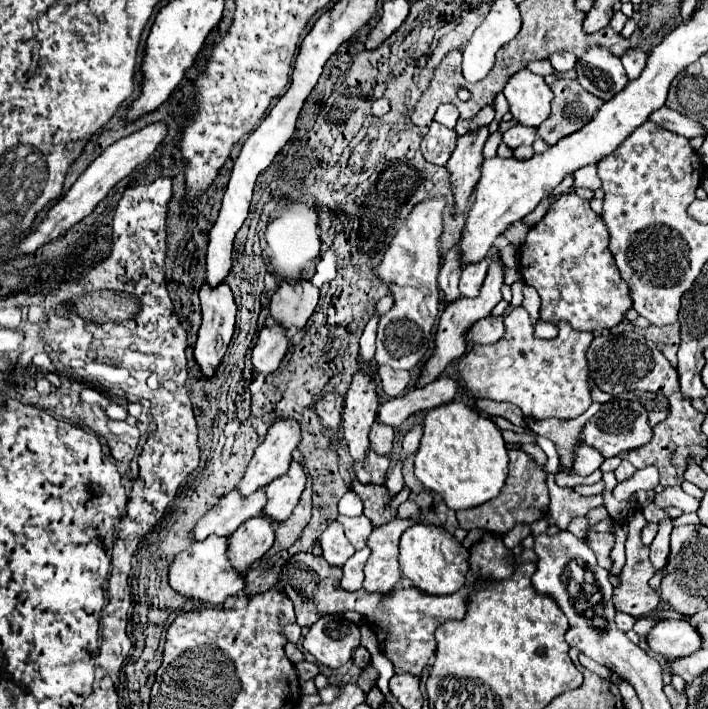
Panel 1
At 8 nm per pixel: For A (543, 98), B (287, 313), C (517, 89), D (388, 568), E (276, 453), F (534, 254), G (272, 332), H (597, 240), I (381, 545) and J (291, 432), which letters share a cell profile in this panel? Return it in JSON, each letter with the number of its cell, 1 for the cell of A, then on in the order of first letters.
{"A":1,"B":2,"C":1,"D":3,"E":4,"F":5,"G":6,"H":5,"I":3,"J":4}

